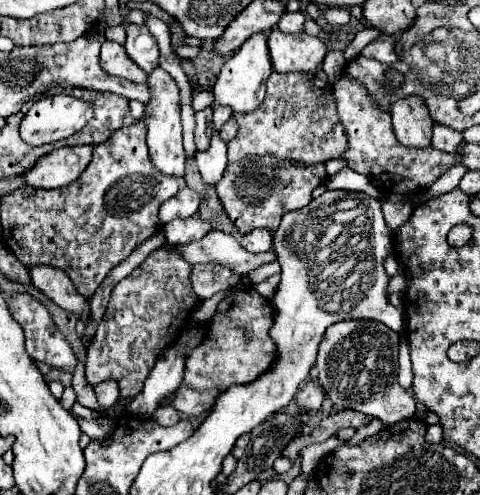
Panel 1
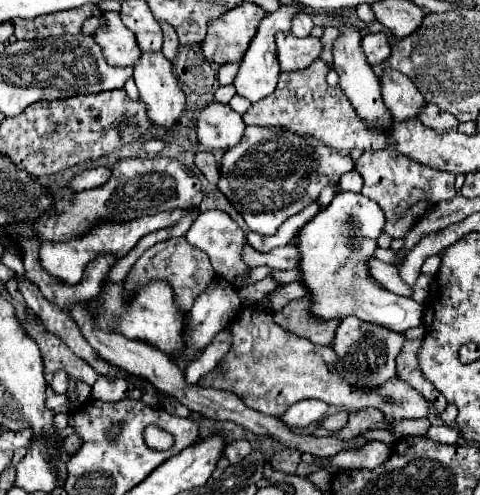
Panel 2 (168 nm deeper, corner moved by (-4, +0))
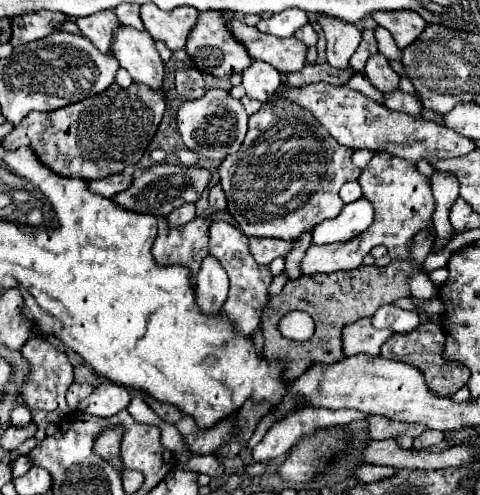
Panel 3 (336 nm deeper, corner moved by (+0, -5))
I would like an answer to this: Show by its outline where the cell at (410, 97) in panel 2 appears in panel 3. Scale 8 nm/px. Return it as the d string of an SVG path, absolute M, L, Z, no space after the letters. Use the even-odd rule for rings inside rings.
M376 54L372 56L372 60L368 60L366 76L370 84L382 94L392 94L400 88L400 76L390 68L388 60L382 54Z

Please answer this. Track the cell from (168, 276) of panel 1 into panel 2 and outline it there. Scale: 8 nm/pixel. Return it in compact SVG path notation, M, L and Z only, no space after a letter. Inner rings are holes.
M174 237L174 239L168 239L168 241L152 245L136 261L136 265L132 267L132 271L126 277L126 281L128 281L126 283L126 291L128 291L128 295L134 293L136 287L142 287L144 283L148 283L150 279L166 279L174 287L178 307L182 311L190 311L196 295L202 293L208 287L208 283L214 279L214 271L212 271L208 255L204 255L204 251L192 247L184 237Z

